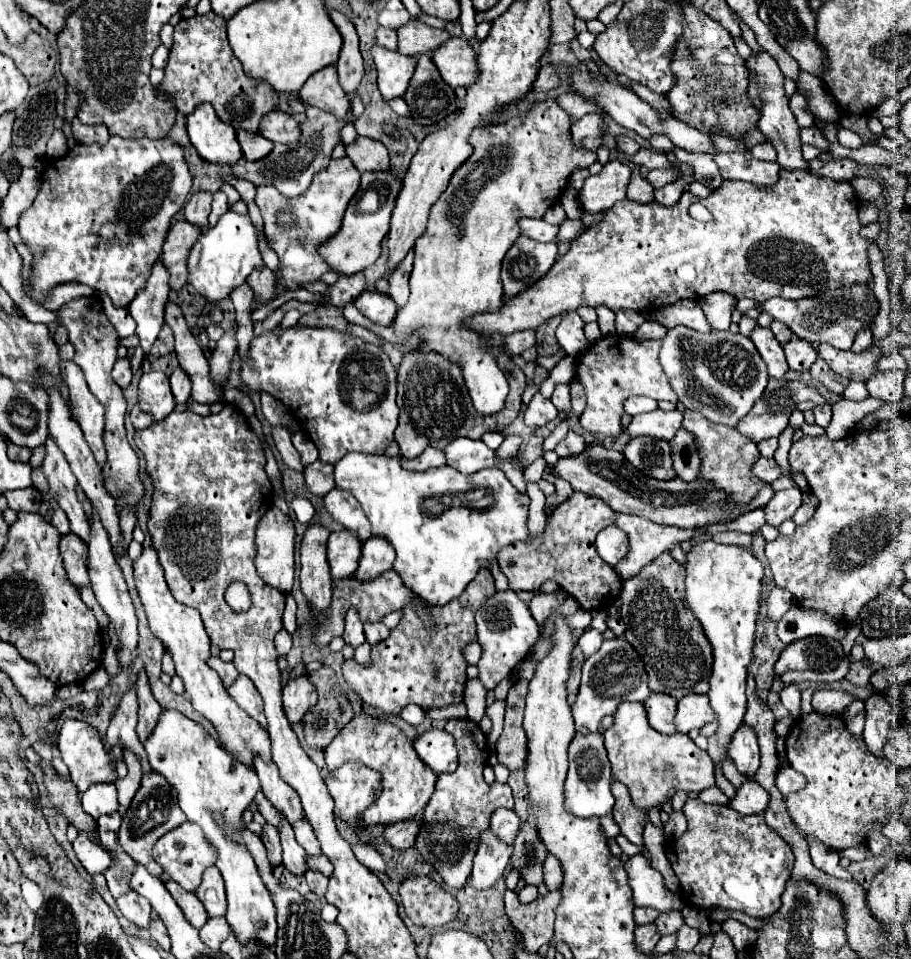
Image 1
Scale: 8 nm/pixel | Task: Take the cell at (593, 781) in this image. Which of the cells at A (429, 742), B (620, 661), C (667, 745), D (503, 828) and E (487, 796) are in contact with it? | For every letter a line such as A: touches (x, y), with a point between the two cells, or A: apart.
A: apart
B: touches (589, 735)
C: touches (607, 757)
D: apart
E: apart

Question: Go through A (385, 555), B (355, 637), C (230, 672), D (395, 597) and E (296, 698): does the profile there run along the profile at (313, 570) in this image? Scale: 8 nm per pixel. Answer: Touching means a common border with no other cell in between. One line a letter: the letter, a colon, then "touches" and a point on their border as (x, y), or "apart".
A: apart
B: apart
C: apart
D: touches (331, 600)
E: apart

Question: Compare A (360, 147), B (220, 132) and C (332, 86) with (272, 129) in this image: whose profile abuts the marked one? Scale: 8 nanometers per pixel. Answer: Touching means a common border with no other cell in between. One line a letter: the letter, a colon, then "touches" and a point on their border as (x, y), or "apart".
A: apart
B: apart
C: apart

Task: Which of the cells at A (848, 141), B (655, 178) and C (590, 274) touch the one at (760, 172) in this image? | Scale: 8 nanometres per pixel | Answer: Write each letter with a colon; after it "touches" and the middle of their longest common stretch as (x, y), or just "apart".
A: apart
B: apart
C: touches (755, 184)

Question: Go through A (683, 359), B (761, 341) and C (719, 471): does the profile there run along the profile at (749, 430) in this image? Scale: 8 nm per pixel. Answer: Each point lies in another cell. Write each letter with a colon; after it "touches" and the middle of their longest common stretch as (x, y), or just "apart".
A: touches (753, 403)
B: touches (776, 378)
C: touches (745, 436)

